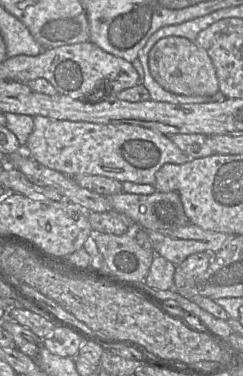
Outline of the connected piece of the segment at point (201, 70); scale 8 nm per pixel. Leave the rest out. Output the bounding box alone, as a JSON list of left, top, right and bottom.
[149,36,219,96]

